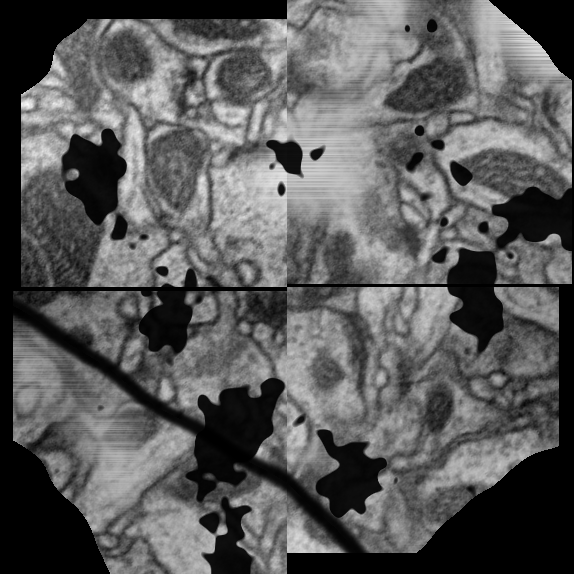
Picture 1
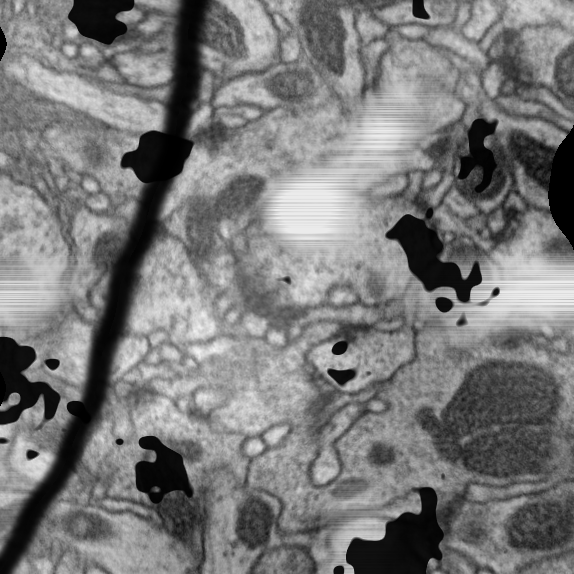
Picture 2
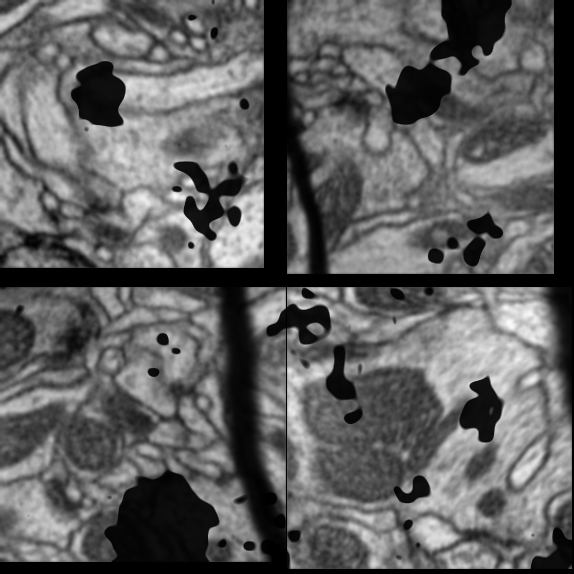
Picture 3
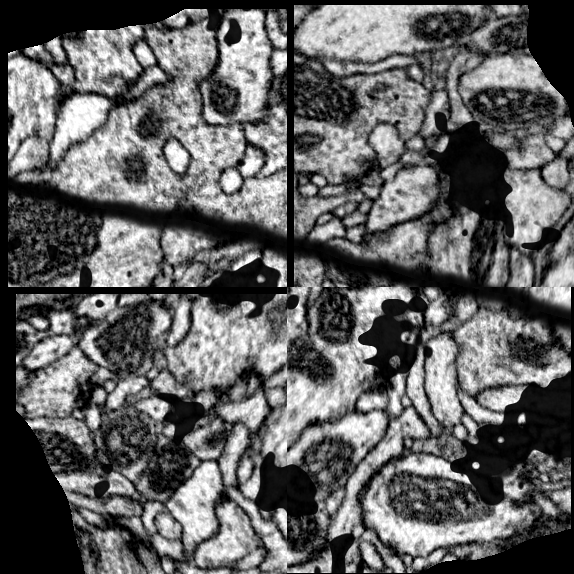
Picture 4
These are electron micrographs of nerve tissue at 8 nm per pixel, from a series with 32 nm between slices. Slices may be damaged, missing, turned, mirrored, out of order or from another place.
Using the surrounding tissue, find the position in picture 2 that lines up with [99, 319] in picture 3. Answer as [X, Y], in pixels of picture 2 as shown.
[489, 44]

